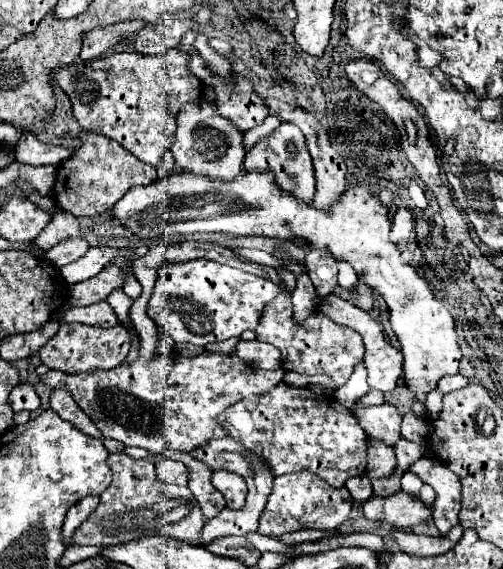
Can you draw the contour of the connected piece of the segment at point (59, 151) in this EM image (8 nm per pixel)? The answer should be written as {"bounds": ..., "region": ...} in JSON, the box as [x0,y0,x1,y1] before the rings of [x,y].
{"bounds":[16,132,74,166],"region":[[[24,132],[20,142],[16,144],[16,160],[22,164],[54,164],[60,166],[64,160],[68,160],[74,154],[74,150],[62,148],[62,146],[48,146],[42,144],[34,134]]]}

